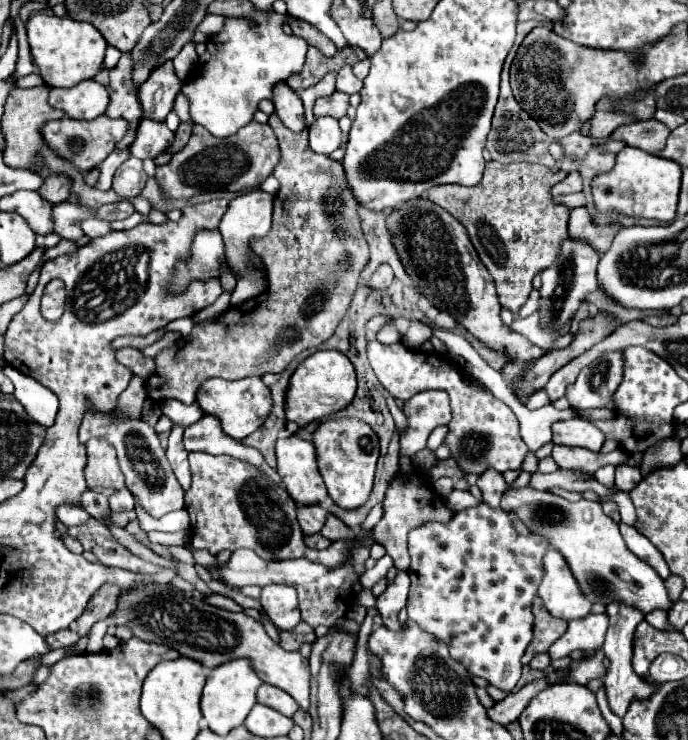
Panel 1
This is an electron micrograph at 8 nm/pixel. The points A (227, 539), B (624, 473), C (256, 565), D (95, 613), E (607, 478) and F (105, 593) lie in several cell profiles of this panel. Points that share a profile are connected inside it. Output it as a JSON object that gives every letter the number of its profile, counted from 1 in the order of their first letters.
{"A":1,"B":2,"C":3,"D":4,"E":5,"F":4}

